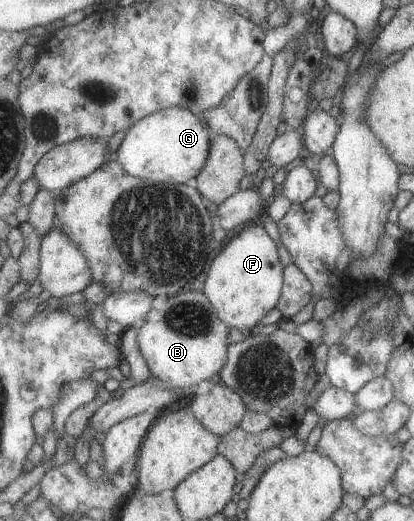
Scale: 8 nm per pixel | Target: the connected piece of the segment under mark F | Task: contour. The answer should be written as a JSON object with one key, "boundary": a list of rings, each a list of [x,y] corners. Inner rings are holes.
{"boundary":[[[251,223],[242,230],[229,244],[225,246],[221,255],[216,259],[214,267],[208,273],[204,291],[207,293],[213,305],[218,309],[219,315],[226,324],[239,328],[245,332],[256,332],[259,323],[272,311],[277,309],[278,303],[282,300],[285,287],[285,268],[278,253],[276,239],[266,231],[262,225]]]}

